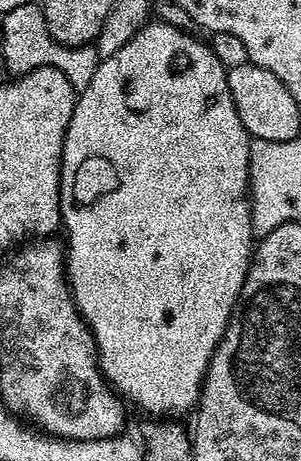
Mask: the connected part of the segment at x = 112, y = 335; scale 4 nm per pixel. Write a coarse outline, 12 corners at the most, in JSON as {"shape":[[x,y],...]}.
{"shape":[[148,21],[65,132],[99,371],[194,411],[251,267],[227,67]]}

